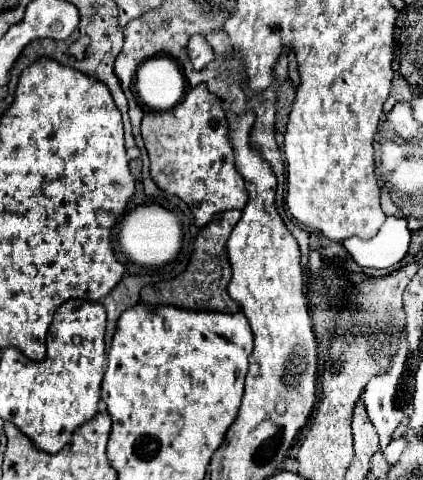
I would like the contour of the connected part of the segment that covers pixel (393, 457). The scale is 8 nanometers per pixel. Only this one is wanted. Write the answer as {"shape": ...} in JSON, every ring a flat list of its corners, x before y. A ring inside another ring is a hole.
{"shape":[[394,439,394,441,384,449,384,457,386,457,386,461,396,463,398,457,400,457,400,453,404,451,404,447,406,447,406,441,404,441,404,439]]}

